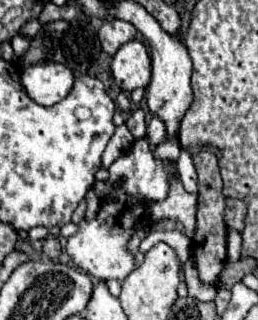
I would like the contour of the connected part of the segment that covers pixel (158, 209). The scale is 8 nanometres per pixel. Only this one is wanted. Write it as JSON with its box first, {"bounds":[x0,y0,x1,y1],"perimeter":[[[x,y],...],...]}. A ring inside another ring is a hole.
{"bounds":[147,174,197,238],"perimeter":[[[171,174],[169,178],[169,194],[165,200],[151,202],[147,206],[147,220],[157,222],[161,218],[175,218],[183,224],[189,222],[189,238],[195,232],[195,214],[197,214],[197,196],[187,194],[183,190],[179,174]]]}

